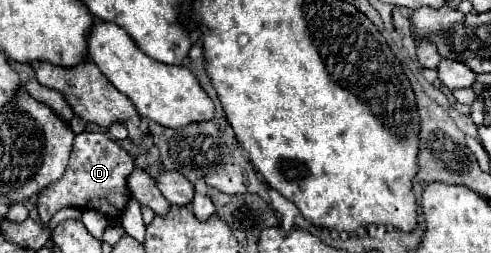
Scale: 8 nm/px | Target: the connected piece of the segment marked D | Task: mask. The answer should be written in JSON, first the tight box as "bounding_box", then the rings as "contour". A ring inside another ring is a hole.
{"bounding_box":[38,132,134,224],"contour":[[[82,132],[76,134],[74,138],[74,148],[70,154],[68,168],[64,176],[44,190],[40,190],[38,196],[38,216],[40,222],[48,224],[50,218],[66,206],[80,208],[80,210],[96,210],[104,214],[108,220],[120,218],[124,206],[130,200],[130,190],[128,190],[128,176],[134,170],[134,160],[132,156],[122,150],[114,140],[110,140],[102,132]]]}

